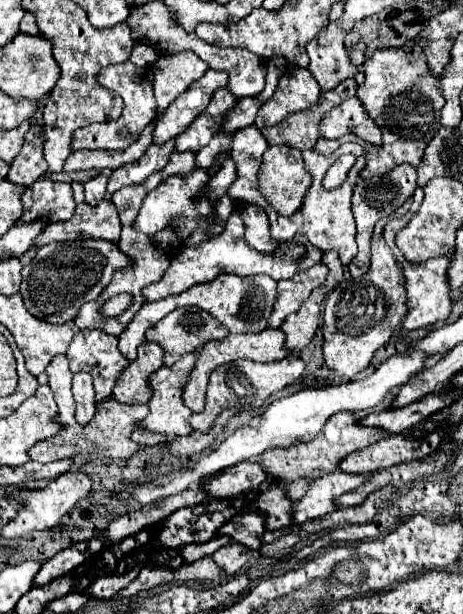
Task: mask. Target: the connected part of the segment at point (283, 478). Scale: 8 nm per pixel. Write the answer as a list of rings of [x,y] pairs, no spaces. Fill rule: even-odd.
[[[343,411],[337,413],[333,417],[327,419],[327,423],[323,425],[321,433],[313,439],[313,441],[297,441],[291,447],[279,447],[279,449],[269,449],[265,451],[265,455],[259,457],[259,463],[265,467],[267,475],[273,477],[279,485],[289,485],[287,493],[295,495],[299,493],[299,499],[305,495],[305,491],[309,491],[309,481],[333,473],[333,471],[341,471],[339,463],[353,451],[357,449],[365,449],[369,443],[375,443],[377,439],[389,435],[385,429],[381,427],[367,427],[361,425],[359,419],[355,417],[353,411]]]

